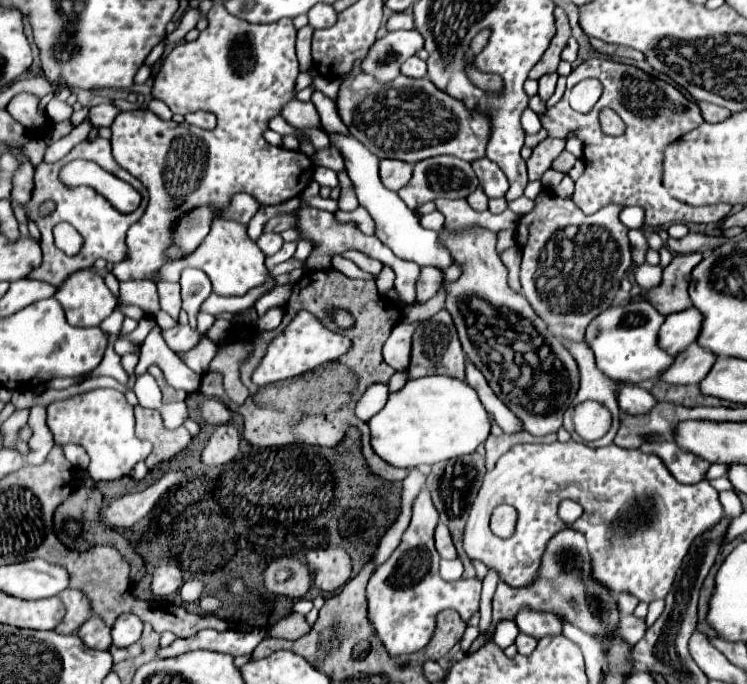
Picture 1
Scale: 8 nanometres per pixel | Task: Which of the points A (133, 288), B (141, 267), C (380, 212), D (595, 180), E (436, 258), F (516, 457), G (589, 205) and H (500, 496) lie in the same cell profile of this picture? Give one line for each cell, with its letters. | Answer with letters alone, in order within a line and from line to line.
A
B
C E
D G
F H

